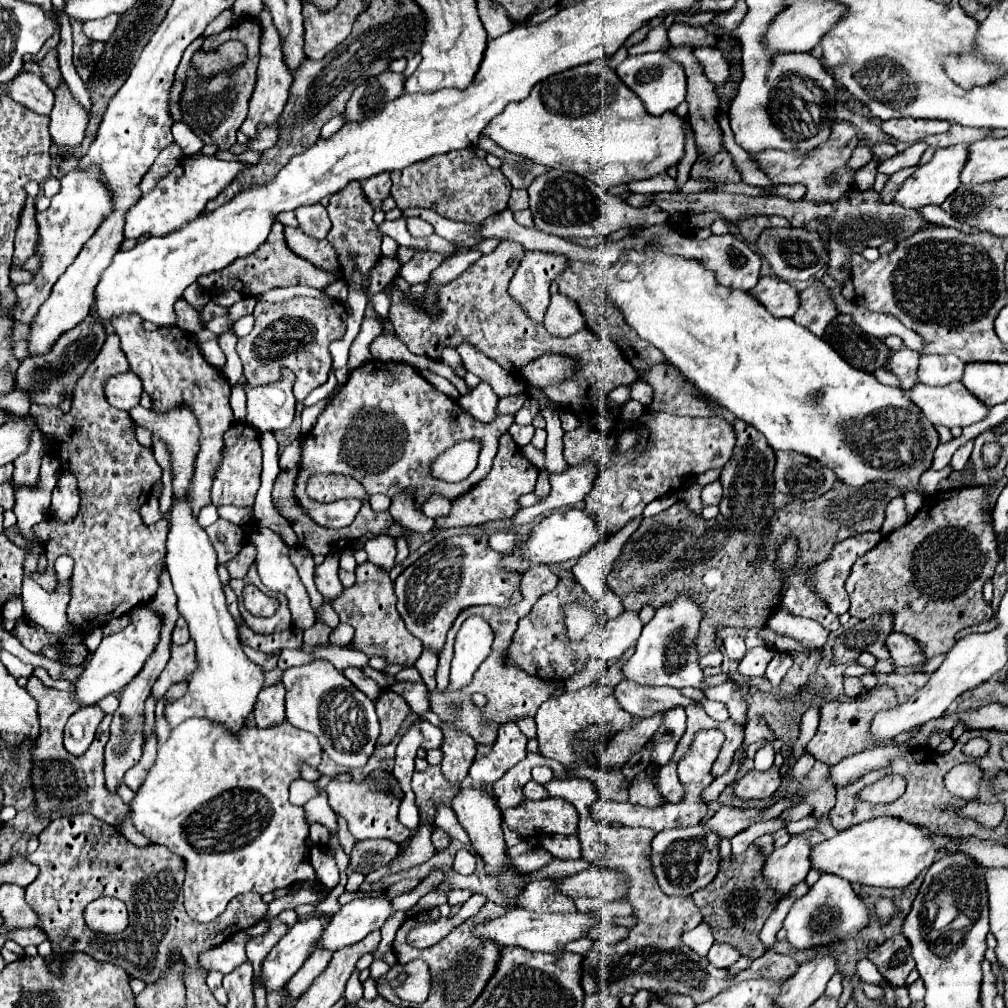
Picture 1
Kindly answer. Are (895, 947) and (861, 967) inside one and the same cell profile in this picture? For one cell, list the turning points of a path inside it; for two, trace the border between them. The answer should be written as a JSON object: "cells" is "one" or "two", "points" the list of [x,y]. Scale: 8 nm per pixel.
{"cells":"two","points":[[867,957],[876,965],[877,971],[880,972],[880,974],[884,977],[884,980],[886,980],[887,985]]}

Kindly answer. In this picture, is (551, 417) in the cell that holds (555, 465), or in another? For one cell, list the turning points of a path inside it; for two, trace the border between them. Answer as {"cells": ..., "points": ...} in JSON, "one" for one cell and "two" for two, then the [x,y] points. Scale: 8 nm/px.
{"cells":"one","points":[[552,441]]}

